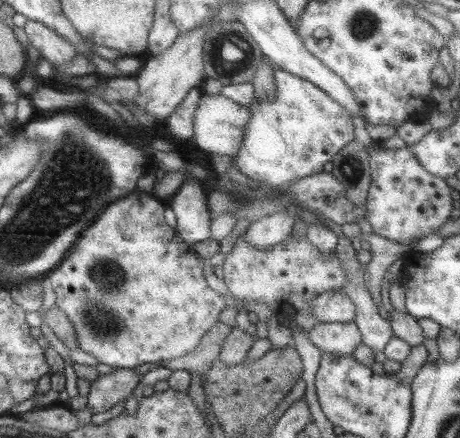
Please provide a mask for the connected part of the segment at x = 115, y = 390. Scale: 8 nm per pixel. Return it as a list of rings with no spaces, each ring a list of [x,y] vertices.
[[[116,368],[112,373],[99,375],[90,382],[86,408],[91,413],[102,413],[110,409],[117,401],[131,394],[139,377],[142,376],[136,374],[132,368]]]

